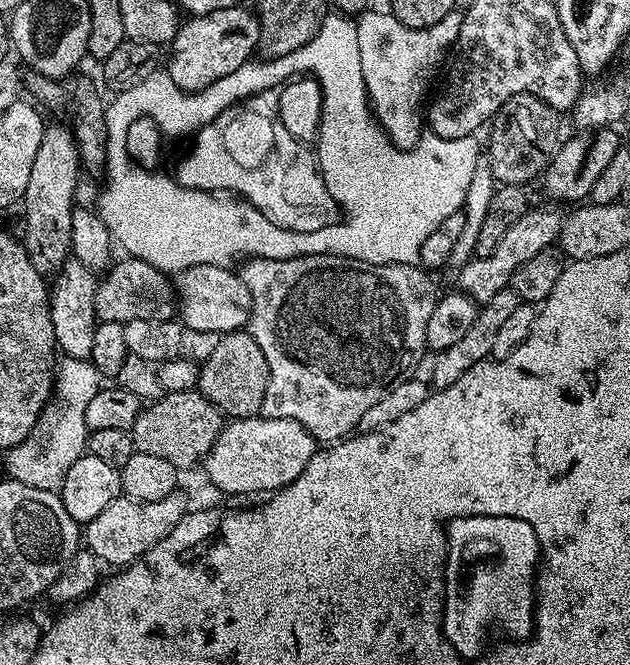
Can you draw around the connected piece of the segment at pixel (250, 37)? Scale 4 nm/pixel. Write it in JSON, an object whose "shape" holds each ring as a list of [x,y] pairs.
{"shape":[[[251,7],[243,8],[223,8],[207,12],[201,16],[192,16],[179,25],[176,36],[170,43],[172,53],[166,56],[166,71],[170,78],[182,90],[187,92],[201,92],[206,86],[218,82],[218,78],[226,78],[226,74],[234,74],[236,64],[240,63],[241,58],[246,55],[246,50],[252,48],[254,38],[260,36],[260,19],[257,18],[255,11]]]}

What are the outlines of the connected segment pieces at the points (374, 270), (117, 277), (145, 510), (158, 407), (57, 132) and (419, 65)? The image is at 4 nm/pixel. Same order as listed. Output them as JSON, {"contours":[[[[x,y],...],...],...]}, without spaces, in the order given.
{"contours":[[[[254,256],[245,259],[238,268],[242,282],[246,282],[246,290],[250,290],[250,298],[252,299],[252,317],[248,319],[248,328],[252,333],[254,342],[258,342],[258,346],[262,346],[262,354],[266,354],[266,366],[270,370],[270,378],[268,379],[268,385],[266,386],[266,398],[262,402],[262,410],[260,411],[261,416],[269,416],[270,418],[286,418],[287,420],[293,420],[298,422],[304,429],[312,435],[312,439],[317,442],[339,442],[349,434],[357,431],[362,414],[366,414],[366,410],[370,410],[370,406],[374,406],[378,403],[378,398],[382,398],[388,392],[388,389],[393,384],[397,383],[401,378],[407,377],[408,372],[416,363],[420,360],[420,355],[425,355],[426,349],[424,343],[426,342],[426,322],[430,318],[430,313],[434,311],[434,306],[438,299],[438,291],[432,285],[432,280],[427,271],[423,267],[417,266],[416,264],[371,264],[370,262],[362,262],[361,260],[351,260],[345,256],[298,256],[294,258],[286,258],[285,260],[275,260],[274,258],[262,258],[261,256]]],[[[128,254],[111,265],[99,277],[95,287],[94,310],[97,321],[114,322],[115,324],[129,324],[135,320],[170,320],[177,315],[178,301],[173,281],[165,273],[159,272],[150,262],[142,262],[136,256]]],[[[171,492],[158,502],[138,502],[127,498],[110,502],[110,506],[106,506],[106,510],[98,514],[98,518],[83,525],[83,543],[105,565],[127,566],[134,563],[138,557],[146,554],[146,550],[150,550],[150,546],[166,538],[166,534],[170,534],[170,530],[174,530],[174,526],[178,526],[180,519],[190,511],[190,504],[182,492]]],[[[198,390],[165,392],[160,399],[141,407],[130,430],[132,447],[142,454],[155,454],[177,470],[184,470],[191,464],[199,465],[203,461],[225,423],[225,417]]],[[[49,123],[44,129],[44,137],[38,146],[38,154],[34,158],[34,166],[30,166],[30,178],[26,182],[26,190],[22,197],[24,204],[24,236],[22,243],[28,249],[30,262],[34,262],[34,270],[48,278],[59,273],[69,259],[72,251],[71,242],[71,212],[77,203],[77,191],[82,177],[80,151],[76,148],[76,139],[72,137],[71,127]]],[[[365,10],[356,20],[358,30],[358,58],[362,58],[362,78],[368,91],[368,102],[372,115],[377,124],[384,129],[388,139],[397,148],[405,150],[413,148],[426,128],[426,97],[429,95],[428,87],[436,76],[436,71],[441,71],[446,57],[451,53],[458,34],[462,30],[462,15],[454,10],[442,18],[442,22],[434,22],[429,28],[411,28],[402,26],[398,18],[392,16],[391,11],[372,12]]]]}

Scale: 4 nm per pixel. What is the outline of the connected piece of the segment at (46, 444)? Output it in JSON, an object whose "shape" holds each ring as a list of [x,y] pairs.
{"shape":[[[65,359],[54,377],[54,396],[60,399],[60,409],[56,412],[56,421],[48,428],[48,437],[44,441],[29,438],[15,448],[7,449],[7,475],[18,482],[26,482],[26,486],[38,486],[38,490],[59,493],[66,470],[70,470],[70,466],[85,455],[90,431],[86,426],[86,406],[90,398],[98,394],[100,387],[102,377],[91,359]]]}

